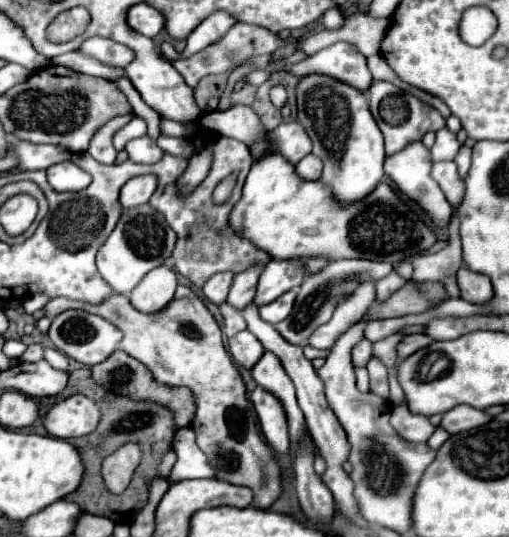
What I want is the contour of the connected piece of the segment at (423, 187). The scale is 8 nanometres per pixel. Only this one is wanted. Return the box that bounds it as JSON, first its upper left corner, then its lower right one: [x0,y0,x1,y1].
[384,143,454,233]

